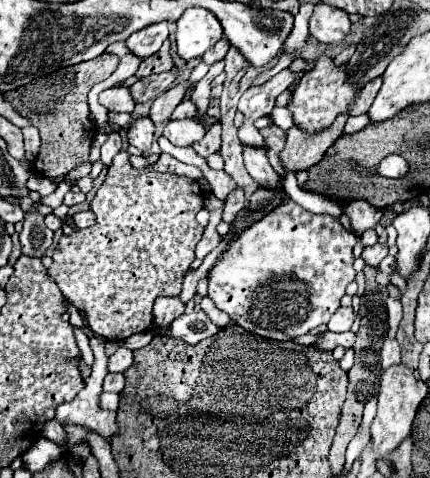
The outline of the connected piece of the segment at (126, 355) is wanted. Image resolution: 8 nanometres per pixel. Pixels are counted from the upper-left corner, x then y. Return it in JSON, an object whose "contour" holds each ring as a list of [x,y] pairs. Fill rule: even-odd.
{"contour":[[[119,347],[111,357],[109,357],[109,371],[111,373],[123,373],[133,365],[133,353],[125,347]]]}

